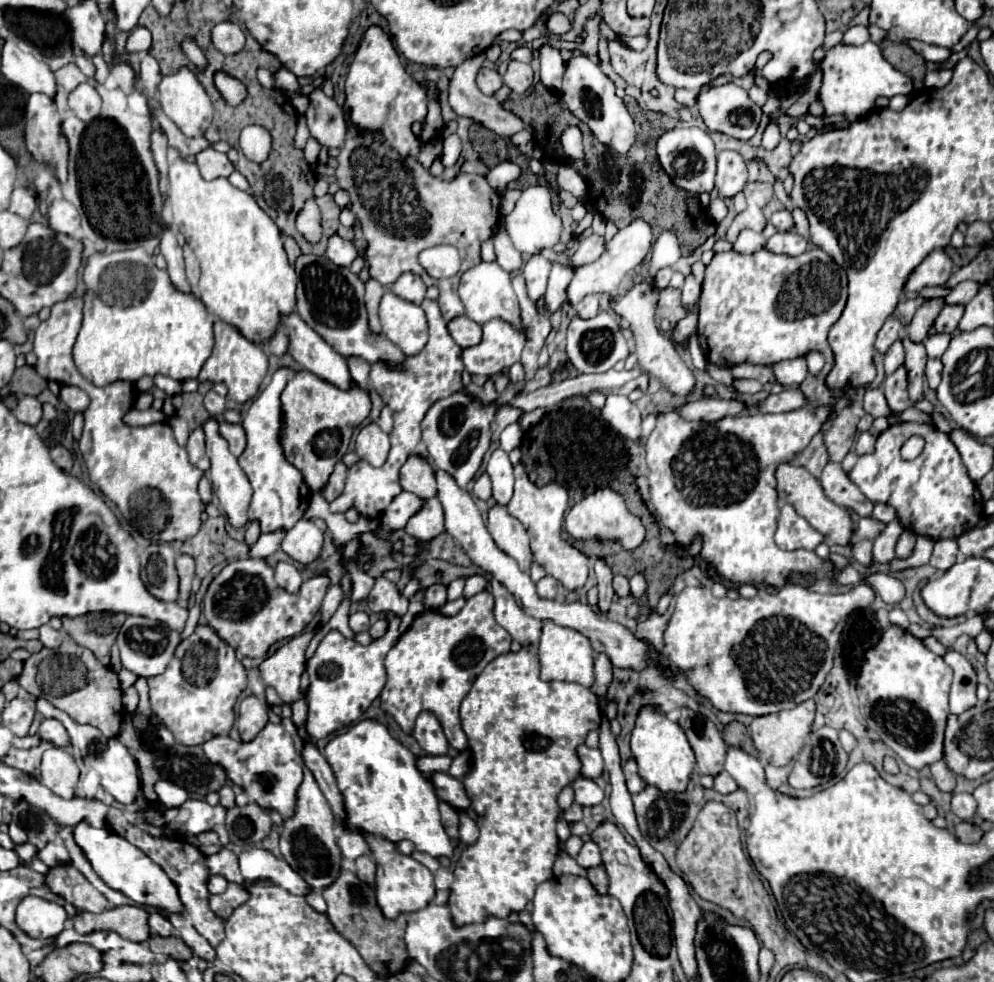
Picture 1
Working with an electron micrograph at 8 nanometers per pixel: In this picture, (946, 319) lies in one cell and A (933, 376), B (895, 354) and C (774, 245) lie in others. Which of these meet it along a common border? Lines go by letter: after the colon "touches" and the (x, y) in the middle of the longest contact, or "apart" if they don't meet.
A: apart
B: apart
C: apart

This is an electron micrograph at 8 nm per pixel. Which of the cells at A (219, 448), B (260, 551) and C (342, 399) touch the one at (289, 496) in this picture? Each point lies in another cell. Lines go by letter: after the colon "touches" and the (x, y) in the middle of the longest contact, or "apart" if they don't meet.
A: touches (248, 484)
B: touches (273, 531)
C: touches (281, 440)

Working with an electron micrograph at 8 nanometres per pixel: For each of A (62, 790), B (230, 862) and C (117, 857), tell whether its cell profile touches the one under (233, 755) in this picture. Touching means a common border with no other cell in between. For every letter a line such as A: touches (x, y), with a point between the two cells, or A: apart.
A: apart
B: apart
C: apart

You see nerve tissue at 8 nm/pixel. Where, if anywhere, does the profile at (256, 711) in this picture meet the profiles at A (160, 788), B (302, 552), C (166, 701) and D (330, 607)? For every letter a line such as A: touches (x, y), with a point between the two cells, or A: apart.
A: apart
B: apart
C: touches (235, 711)
D: apart

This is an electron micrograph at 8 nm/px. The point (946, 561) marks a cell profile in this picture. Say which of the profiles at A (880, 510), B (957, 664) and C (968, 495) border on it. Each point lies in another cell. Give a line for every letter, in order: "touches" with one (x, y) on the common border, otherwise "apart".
A: apart
B: apart
C: touches (945, 538)

